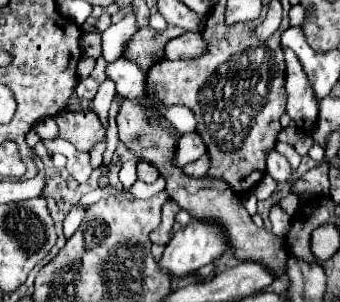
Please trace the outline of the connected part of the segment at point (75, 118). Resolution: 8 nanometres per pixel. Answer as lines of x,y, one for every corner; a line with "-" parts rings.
64,112
58,114
54,120
60,128
60,138
74,144
80,152
90,152
98,142
106,138
106,130
94,112

